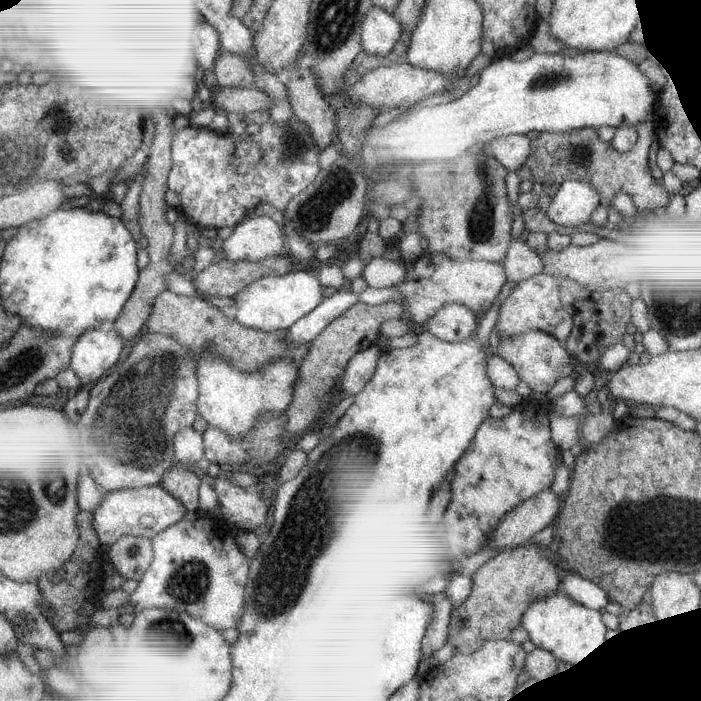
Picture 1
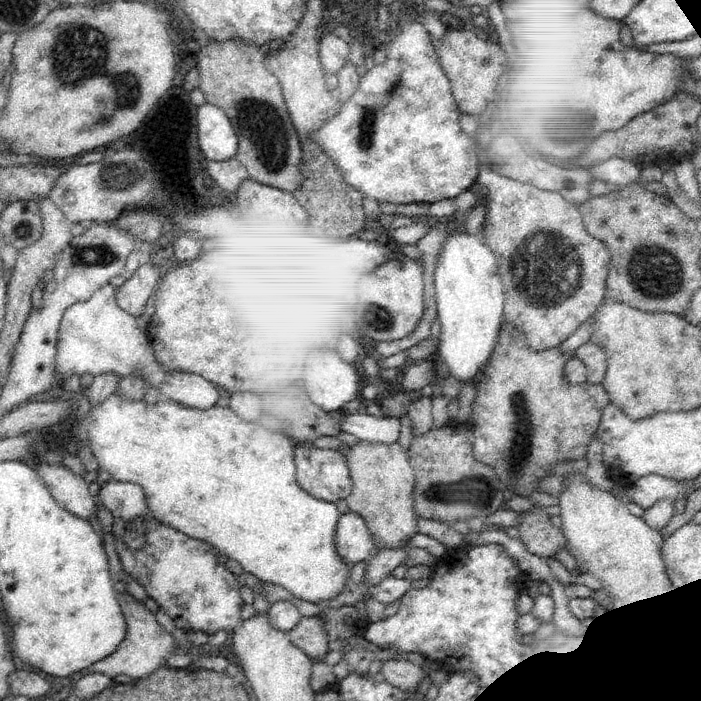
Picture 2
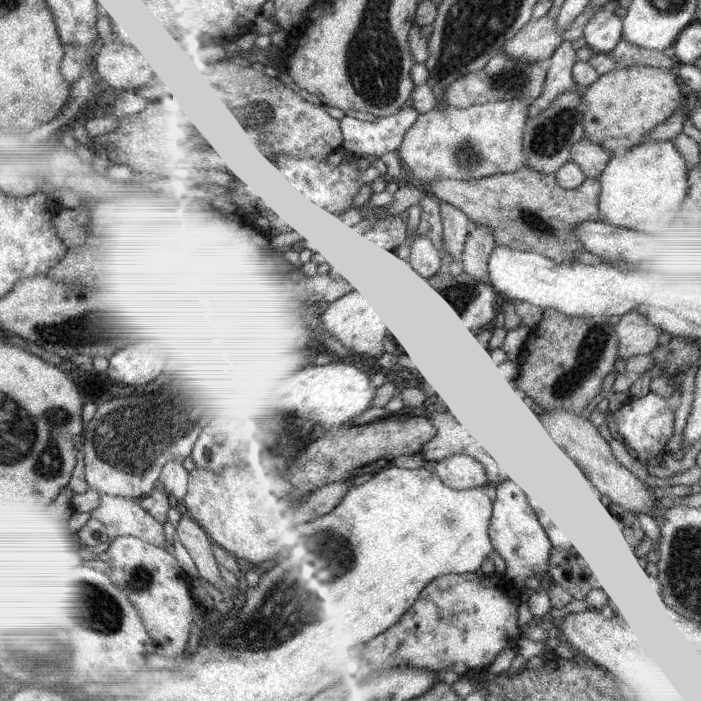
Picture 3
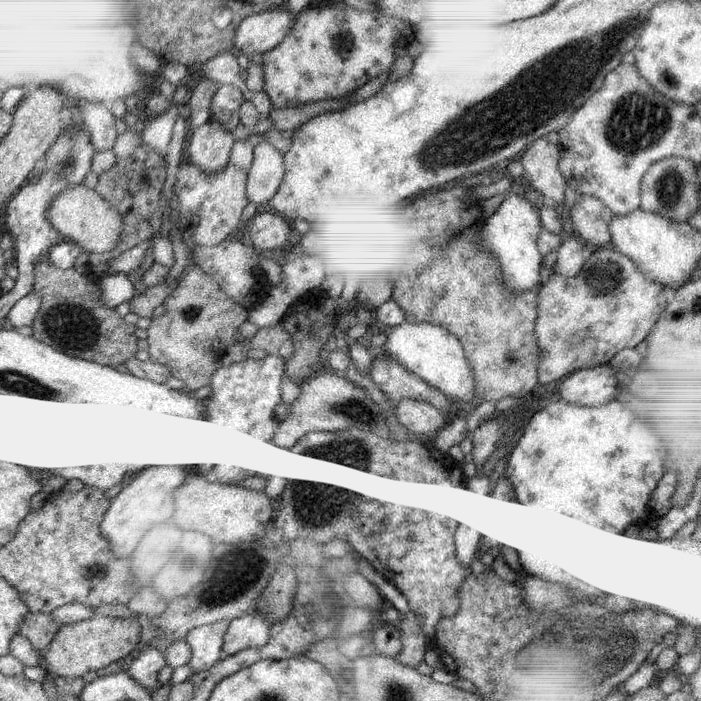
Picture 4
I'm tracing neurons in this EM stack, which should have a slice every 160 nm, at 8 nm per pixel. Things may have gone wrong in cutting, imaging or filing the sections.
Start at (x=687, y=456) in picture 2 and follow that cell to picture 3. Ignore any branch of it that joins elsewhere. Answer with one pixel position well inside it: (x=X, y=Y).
(x=638, y=191)

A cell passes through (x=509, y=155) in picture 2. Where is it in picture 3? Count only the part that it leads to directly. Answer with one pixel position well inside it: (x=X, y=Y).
(x=360, y=136)

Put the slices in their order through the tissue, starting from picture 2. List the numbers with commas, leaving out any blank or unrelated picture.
2, 3, 1, 4

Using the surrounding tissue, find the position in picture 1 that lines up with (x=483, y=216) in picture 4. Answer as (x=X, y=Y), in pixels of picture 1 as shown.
(x=272, y=444)

